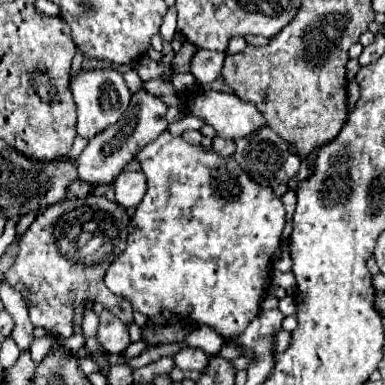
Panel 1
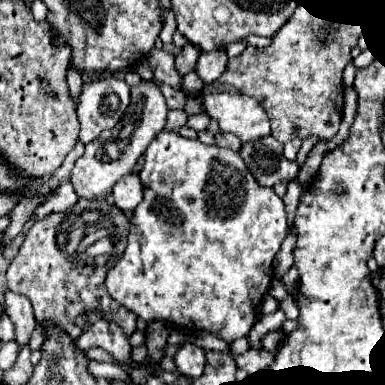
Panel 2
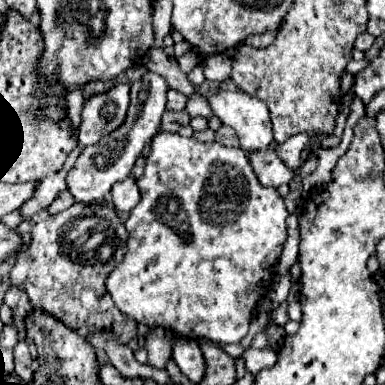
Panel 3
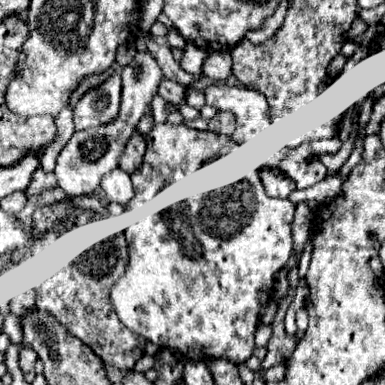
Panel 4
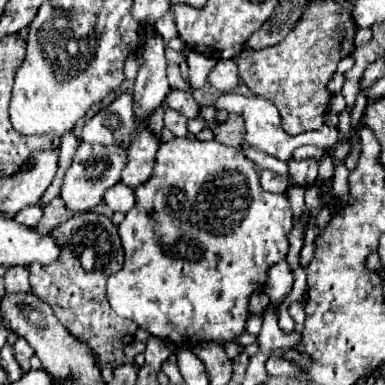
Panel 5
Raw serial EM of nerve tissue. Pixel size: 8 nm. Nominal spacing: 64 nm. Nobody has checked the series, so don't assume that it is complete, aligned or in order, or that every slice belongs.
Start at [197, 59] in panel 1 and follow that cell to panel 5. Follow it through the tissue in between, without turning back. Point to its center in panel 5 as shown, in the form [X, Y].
[225, 77]

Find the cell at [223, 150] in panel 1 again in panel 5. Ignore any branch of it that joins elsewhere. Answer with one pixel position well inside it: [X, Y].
[231, 134]

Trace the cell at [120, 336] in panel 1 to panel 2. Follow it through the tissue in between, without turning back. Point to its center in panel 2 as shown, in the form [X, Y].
[103, 334]

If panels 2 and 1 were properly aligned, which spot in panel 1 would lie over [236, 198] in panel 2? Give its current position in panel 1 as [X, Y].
[236, 198]

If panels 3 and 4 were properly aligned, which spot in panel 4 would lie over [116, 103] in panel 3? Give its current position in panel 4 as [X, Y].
[107, 89]

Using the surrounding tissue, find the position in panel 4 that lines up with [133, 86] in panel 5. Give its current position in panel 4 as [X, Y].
[124, 71]

